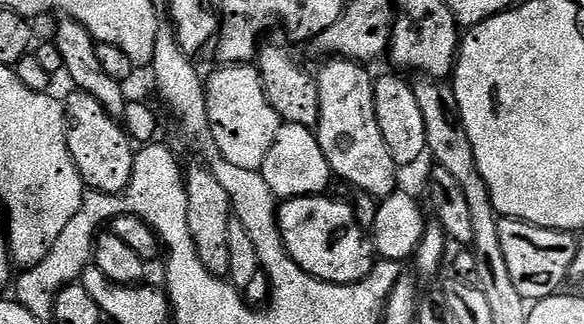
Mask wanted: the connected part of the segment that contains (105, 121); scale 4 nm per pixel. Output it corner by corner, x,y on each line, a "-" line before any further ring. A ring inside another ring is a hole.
73,90
71,94
72,96
66,99
69,151
85,188
111,195
122,195
130,185
134,173
136,151
132,140
128,138
123,126
113,116
108,115
106,109
102,107
102,101
90,97
90,93
85,91

